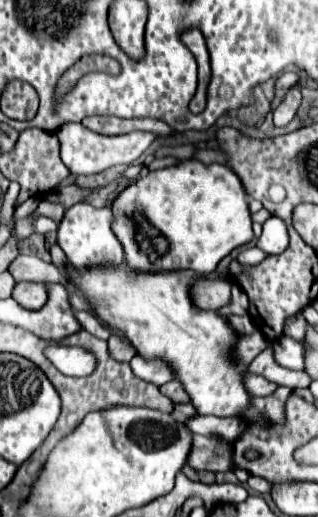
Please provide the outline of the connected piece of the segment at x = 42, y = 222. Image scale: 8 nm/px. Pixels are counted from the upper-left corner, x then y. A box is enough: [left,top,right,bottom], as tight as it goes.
[33,216,57,234]

